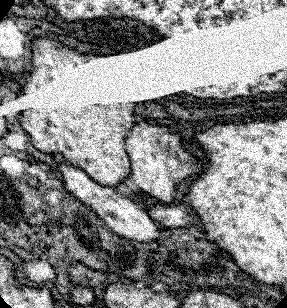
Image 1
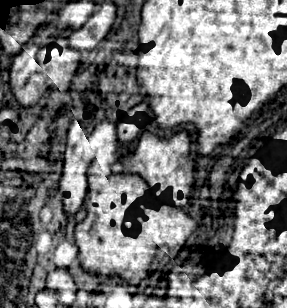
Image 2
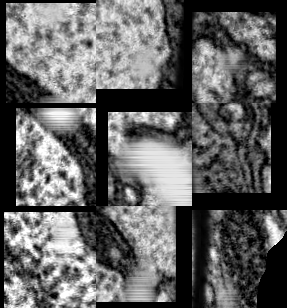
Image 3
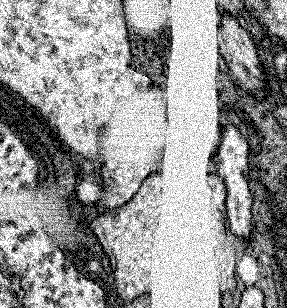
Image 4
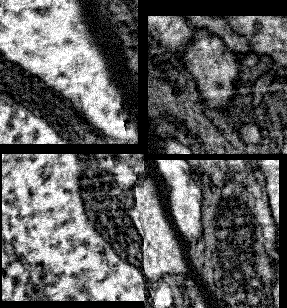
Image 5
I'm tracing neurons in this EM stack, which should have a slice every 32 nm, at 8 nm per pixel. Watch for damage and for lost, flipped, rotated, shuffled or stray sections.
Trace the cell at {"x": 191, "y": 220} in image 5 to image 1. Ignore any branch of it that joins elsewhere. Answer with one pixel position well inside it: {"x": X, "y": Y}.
{"x": 122, "y": 215}

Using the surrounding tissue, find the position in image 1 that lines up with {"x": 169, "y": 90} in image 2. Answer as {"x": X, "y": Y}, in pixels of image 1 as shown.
{"x": 215, "y": 204}

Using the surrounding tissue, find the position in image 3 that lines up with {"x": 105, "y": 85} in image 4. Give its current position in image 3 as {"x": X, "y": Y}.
{"x": 124, "y": 65}

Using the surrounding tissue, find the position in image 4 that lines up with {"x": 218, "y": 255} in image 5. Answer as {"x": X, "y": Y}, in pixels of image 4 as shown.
{"x": 277, "y": 260}

